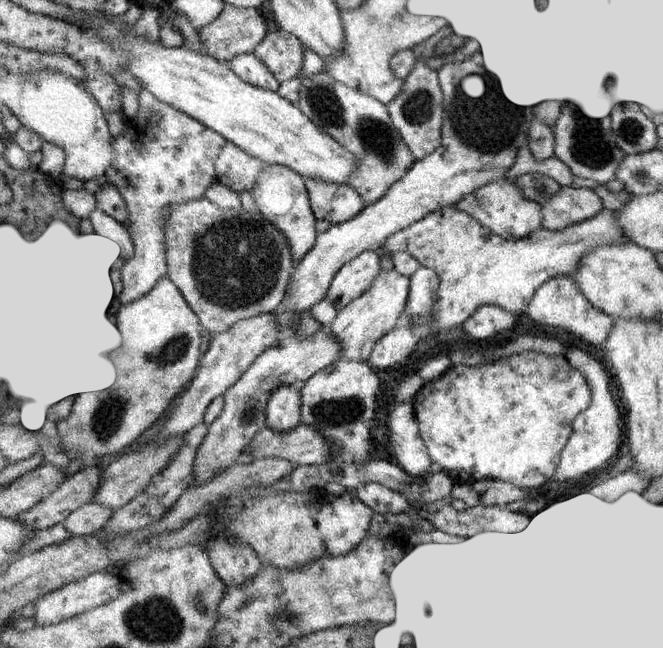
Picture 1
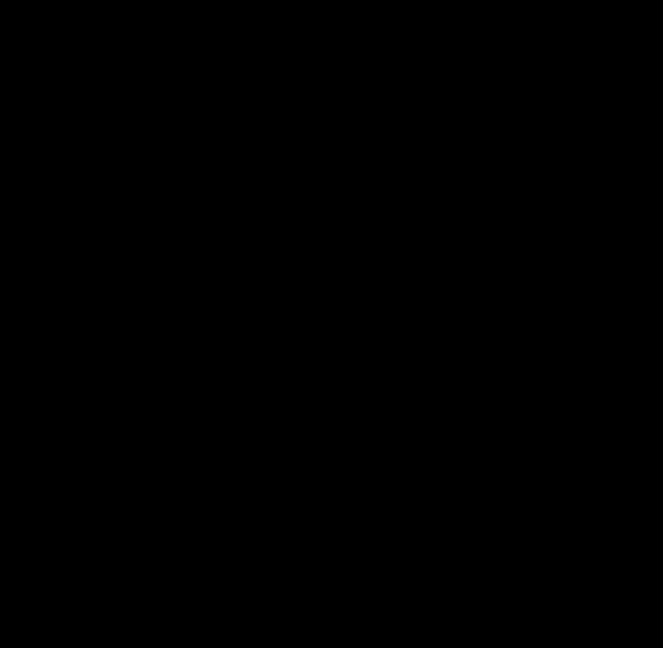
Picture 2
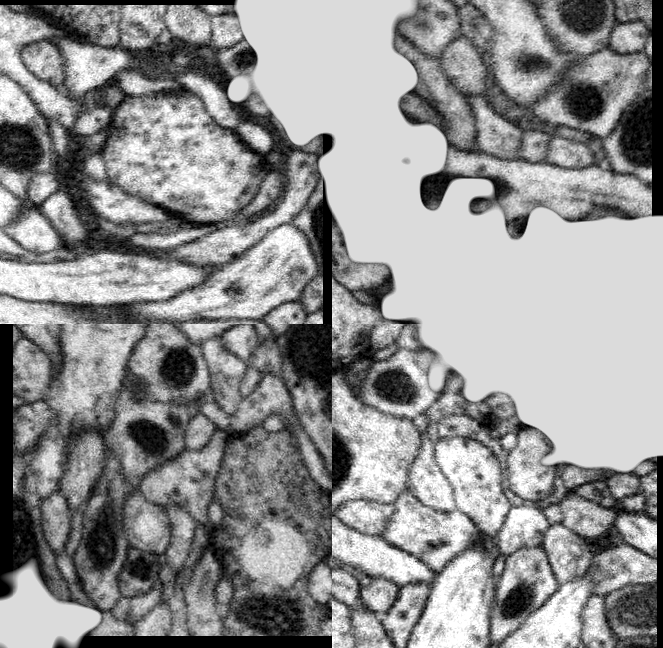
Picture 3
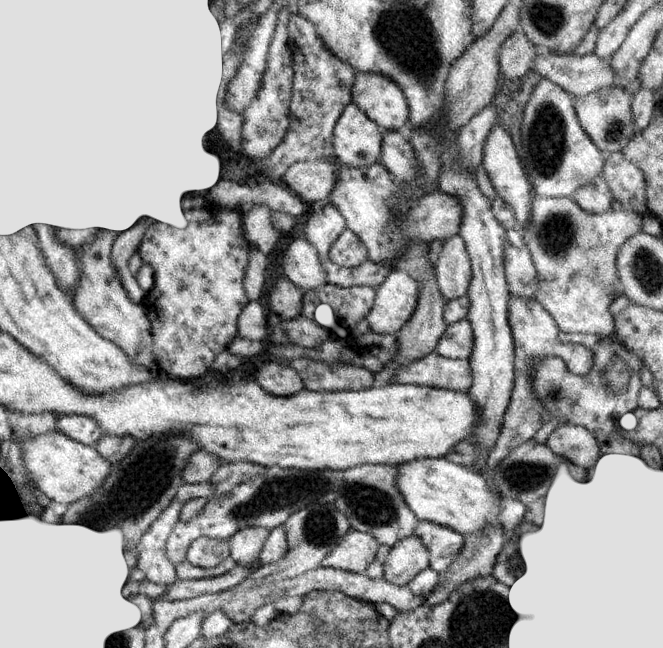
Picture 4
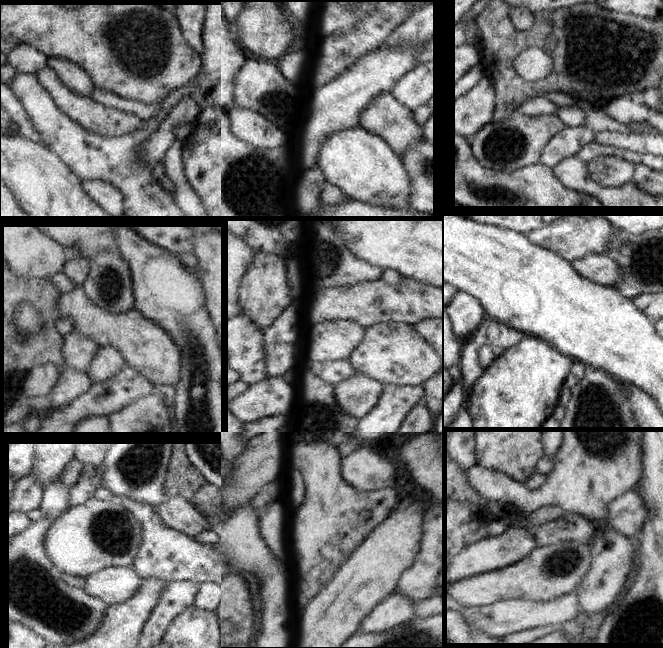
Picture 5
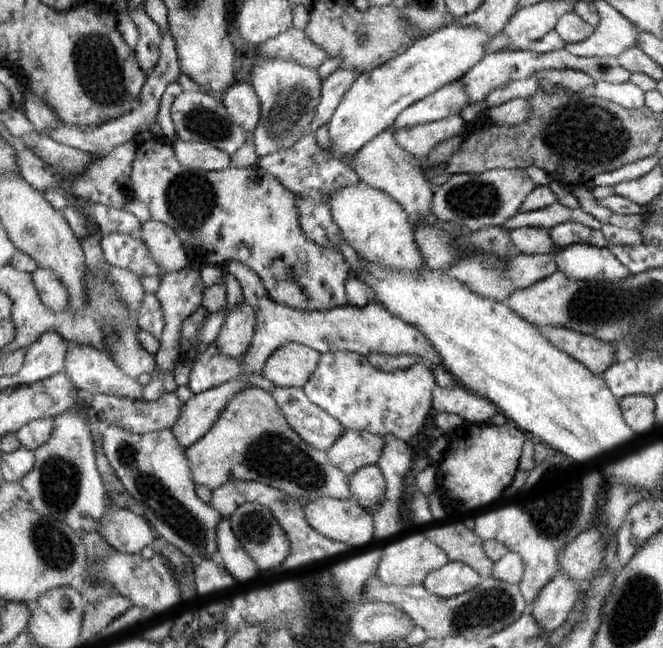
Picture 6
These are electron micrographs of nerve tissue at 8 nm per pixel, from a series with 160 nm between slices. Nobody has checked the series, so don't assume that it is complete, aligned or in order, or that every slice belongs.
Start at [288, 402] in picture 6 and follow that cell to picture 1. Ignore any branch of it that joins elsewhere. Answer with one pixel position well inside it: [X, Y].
[399, 345]

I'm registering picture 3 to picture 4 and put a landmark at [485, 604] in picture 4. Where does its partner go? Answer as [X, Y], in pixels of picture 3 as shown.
[294, 340]

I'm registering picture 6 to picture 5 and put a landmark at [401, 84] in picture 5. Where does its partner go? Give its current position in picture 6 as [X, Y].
[398, 105]

